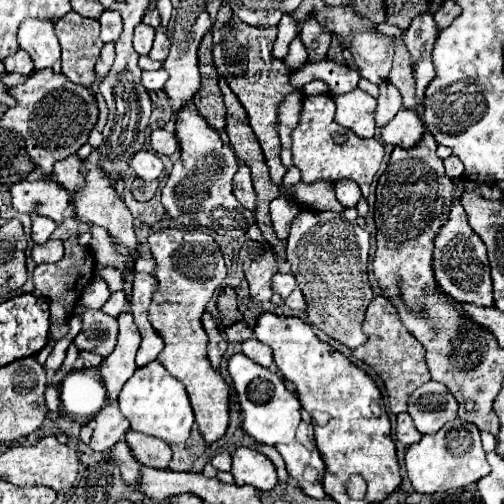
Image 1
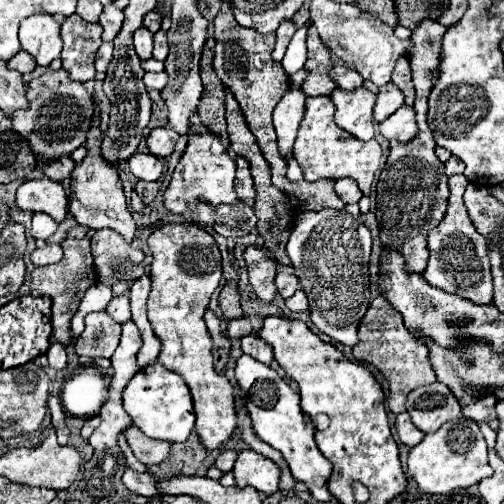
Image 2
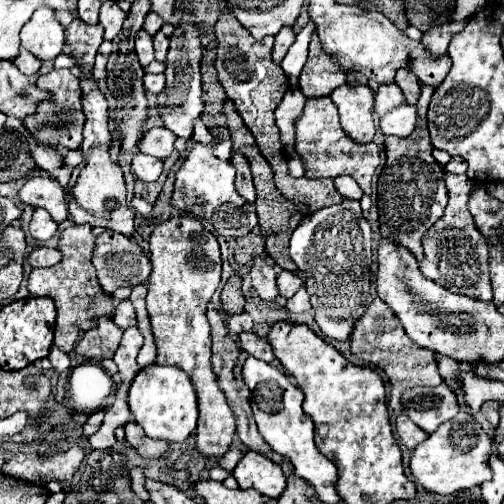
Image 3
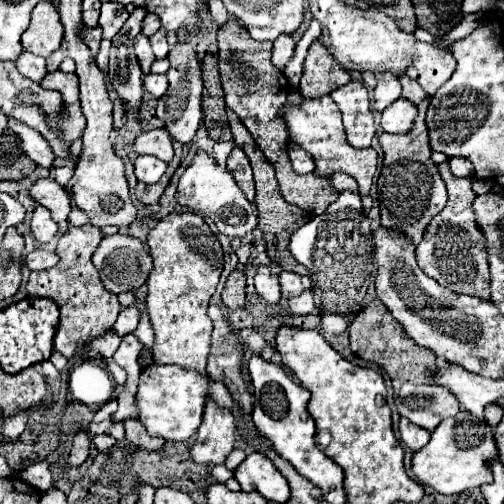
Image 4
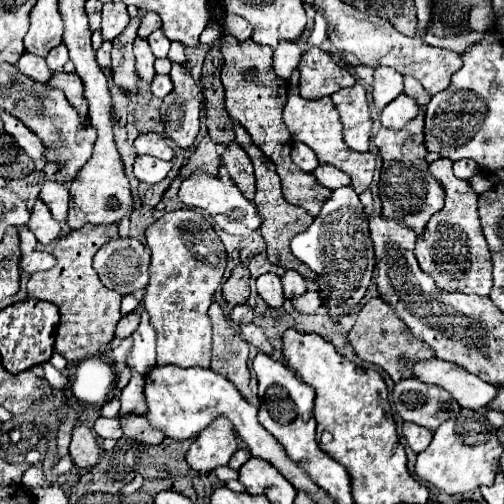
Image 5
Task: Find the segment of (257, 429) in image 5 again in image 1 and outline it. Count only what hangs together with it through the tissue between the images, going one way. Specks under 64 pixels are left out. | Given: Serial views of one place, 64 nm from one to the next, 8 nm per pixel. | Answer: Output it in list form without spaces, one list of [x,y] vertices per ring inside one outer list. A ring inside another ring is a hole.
[[[158,360],[138,368],[120,392],[120,410],[130,420],[132,430],[146,436],[160,438],[168,444],[182,444],[190,438],[194,424],[194,412],[188,400],[188,392],[180,380],[176,380]]]

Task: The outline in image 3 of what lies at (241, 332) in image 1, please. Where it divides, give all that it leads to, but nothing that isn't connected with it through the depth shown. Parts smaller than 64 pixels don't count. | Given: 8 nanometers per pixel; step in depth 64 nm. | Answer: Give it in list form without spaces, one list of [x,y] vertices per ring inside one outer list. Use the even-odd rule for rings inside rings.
[[[246,312],[230,316],[228,318],[228,328],[230,328],[230,334],[240,334],[244,330],[252,330],[252,318]]]

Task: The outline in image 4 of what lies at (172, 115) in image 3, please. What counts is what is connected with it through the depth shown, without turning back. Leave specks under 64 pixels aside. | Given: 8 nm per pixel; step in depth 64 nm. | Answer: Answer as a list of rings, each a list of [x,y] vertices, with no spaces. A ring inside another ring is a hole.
[[[180,42],[176,48],[172,48],[170,52],[170,70],[168,70],[168,80],[170,80],[170,88],[168,92],[158,100],[158,108],[156,114],[158,118],[164,122],[164,128],[168,130],[168,134],[172,136],[172,140],[178,140],[180,144],[190,144],[200,120],[202,120],[202,76],[200,76],[200,62],[198,56],[194,52],[192,44],[184,44]]]

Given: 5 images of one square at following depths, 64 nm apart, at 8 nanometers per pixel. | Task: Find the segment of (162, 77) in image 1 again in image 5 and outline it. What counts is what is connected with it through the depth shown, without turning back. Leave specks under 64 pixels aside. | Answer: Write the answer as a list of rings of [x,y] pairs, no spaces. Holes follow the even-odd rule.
[[[156,76],[156,78],[152,80],[150,88],[152,88],[152,94],[154,94],[154,96],[158,96],[158,98],[164,98],[166,94],[170,94],[170,92],[172,92],[174,84],[172,84],[170,76]]]

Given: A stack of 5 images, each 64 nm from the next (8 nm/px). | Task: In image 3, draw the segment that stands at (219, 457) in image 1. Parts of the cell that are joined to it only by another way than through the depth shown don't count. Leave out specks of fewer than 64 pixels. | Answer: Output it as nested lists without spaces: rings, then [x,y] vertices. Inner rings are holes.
[[[232,448],[230,452],[226,452],[226,454],[220,458],[220,462],[218,462],[218,464],[220,464],[222,468],[226,468],[228,472],[232,472],[232,470],[236,468],[236,464],[240,462],[240,458],[242,458],[242,456],[244,456],[244,454],[242,454],[238,448]]]

